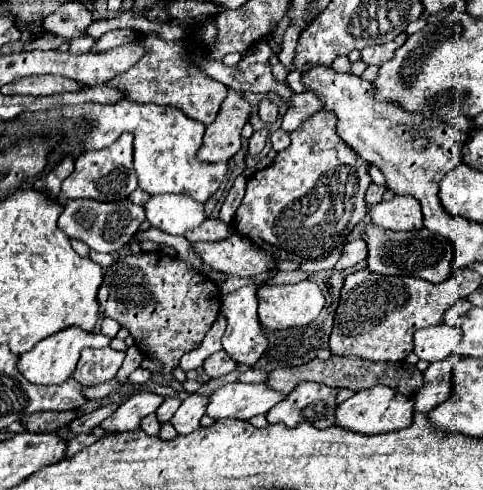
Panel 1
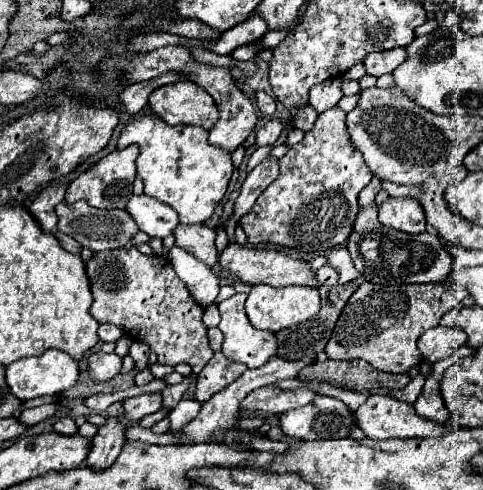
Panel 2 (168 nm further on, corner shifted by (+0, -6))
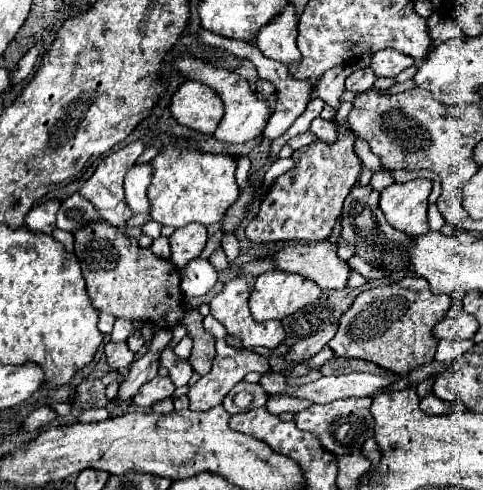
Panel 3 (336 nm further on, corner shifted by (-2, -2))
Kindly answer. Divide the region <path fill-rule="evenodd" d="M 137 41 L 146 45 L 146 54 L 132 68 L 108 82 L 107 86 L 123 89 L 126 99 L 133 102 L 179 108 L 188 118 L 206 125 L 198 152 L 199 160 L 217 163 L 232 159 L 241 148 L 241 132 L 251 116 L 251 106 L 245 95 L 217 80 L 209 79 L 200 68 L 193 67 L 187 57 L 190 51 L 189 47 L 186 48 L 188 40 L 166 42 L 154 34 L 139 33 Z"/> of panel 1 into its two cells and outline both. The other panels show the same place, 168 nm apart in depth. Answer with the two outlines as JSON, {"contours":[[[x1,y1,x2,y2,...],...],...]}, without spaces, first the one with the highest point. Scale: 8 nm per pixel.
{"contours":[[[139,33,137,41,146,45,146,54,137,64,133,64,132,68,108,82,107,86,123,89,127,100,172,106,179,108,188,118,193,118,201,124,206,126,212,124,227,95,228,87,217,80,209,79,200,68,193,67,187,57,190,51,189,47,186,48,188,40,166,42,154,34]],[[228,87,220,111,204,131,199,160,207,163,228,162,241,148,241,132,249,123,251,106,243,93]]]}

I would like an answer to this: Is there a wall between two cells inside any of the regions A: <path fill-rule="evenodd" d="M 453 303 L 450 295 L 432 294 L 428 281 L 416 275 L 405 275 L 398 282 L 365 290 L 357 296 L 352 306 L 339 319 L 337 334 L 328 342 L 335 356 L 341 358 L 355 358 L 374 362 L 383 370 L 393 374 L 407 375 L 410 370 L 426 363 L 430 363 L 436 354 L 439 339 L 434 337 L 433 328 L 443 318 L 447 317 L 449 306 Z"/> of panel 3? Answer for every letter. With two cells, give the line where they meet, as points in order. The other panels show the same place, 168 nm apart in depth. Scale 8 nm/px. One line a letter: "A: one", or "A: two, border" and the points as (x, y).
A: one

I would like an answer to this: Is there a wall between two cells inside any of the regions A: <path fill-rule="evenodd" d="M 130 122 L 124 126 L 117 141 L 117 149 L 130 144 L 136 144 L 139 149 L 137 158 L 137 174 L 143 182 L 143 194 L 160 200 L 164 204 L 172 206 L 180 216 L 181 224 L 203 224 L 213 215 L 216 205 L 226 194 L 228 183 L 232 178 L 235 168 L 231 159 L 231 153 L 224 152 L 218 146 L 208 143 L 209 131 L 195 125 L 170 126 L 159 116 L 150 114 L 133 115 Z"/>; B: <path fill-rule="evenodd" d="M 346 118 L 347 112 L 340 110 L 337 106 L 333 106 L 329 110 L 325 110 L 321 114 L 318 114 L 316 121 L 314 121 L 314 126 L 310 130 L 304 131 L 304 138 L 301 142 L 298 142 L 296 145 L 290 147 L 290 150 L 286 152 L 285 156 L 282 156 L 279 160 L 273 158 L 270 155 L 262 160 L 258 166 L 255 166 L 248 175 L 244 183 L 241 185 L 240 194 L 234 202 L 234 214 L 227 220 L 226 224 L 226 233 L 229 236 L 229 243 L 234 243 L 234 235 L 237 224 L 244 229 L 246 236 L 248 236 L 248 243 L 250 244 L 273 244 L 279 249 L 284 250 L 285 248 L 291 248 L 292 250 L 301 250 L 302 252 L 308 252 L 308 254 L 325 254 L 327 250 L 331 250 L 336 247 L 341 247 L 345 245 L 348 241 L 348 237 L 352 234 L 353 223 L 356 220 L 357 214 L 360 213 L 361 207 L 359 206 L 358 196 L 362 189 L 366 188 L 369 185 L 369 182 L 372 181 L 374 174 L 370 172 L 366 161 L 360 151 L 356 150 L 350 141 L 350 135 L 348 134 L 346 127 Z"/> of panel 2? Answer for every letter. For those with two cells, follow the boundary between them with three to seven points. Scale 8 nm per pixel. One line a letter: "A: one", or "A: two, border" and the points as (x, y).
A: one
B: two, border (279, 160), (277, 175), (257, 196), (248, 211), (238, 220), (239, 223)

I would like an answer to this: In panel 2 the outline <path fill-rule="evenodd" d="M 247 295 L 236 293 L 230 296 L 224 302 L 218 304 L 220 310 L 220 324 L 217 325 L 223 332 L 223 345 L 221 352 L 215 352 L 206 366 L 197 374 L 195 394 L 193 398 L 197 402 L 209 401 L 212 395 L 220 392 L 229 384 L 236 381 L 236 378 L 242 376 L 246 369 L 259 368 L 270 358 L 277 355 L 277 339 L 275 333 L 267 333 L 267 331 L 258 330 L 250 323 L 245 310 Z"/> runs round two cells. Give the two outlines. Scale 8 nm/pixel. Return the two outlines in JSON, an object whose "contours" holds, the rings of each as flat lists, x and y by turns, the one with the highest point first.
{"contours":[[[236,293,224,302,220,302,218,310,220,310,221,320,217,327,220,328,224,336,222,354,231,362,244,364,247,369,254,369,259,368,260,365,277,355,278,344,275,333,267,333,267,331,258,330,252,326,245,310,246,299,246,294]],[[215,352,206,366,197,374,195,394,197,402,209,401,212,395,220,392,242,376,247,367,244,364,231,362,222,352]]]}

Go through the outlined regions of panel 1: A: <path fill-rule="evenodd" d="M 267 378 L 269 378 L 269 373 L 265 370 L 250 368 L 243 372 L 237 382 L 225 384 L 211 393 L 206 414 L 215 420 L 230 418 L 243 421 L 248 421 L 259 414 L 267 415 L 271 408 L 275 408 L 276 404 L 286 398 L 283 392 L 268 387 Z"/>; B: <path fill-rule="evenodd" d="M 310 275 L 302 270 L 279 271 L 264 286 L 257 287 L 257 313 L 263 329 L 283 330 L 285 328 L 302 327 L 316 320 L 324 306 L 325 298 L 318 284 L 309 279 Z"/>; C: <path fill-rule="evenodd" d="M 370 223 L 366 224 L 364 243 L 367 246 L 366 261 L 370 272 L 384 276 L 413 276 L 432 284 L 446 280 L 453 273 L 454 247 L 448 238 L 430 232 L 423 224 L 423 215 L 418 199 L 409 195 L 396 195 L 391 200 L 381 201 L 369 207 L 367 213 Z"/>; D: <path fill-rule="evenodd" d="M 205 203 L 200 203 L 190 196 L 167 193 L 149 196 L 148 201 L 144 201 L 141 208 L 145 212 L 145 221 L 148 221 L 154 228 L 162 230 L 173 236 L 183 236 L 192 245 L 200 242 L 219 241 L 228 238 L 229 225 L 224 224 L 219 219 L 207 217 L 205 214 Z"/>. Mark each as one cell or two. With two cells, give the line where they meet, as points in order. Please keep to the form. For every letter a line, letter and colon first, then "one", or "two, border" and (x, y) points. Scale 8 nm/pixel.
A: two, border (238, 381), (243, 383), (265, 383)
B: two, border (308, 279), (285, 284), (266, 283)
C: two, border (370, 221), (392, 230), (409, 230), (423, 227)
D: two, border (207, 217), (196, 227), (191, 227), (182, 234)

